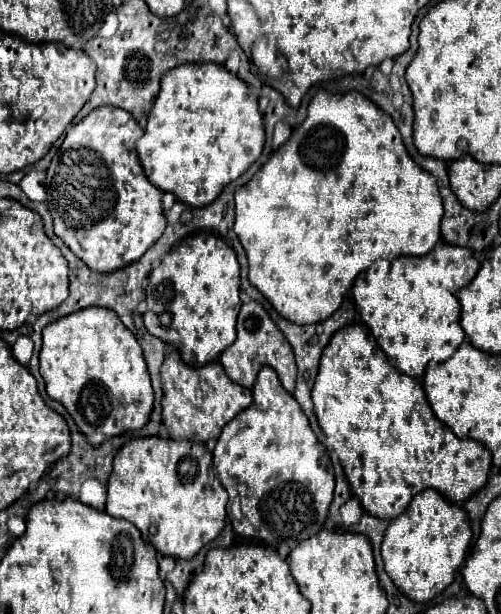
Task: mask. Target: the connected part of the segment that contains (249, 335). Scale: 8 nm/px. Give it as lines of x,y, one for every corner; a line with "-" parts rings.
249,302
249,304
241,306
239,316
237,316
237,340
221,354
221,366
225,368
227,376
233,382
237,382
245,388
253,386
261,366
271,366
279,374
279,380
285,386
285,390
287,392
295,390
297,366
295,366
295,356
293,356
291,344
287,342
287,338
283,338
283,332
279,332
279,328
275,326
271,316
259,302

